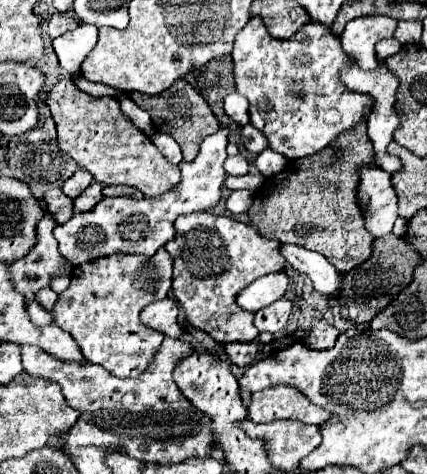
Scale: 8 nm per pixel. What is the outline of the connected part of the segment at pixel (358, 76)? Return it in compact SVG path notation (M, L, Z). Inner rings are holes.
M351 58L349 62L349 70L341 74L341 80L345 86L351 86L351 90L357 90L357 92L367 92L373 96L375 100L375 106L367 118L367 126L369 126L369 140L373 142L373 150L375 150L375 162L387 170L389 174L393 174L393 170L401 168L401 162L397 160L397 157L390 155L387 152L387 146L393 142L393 134L399 126L399 118L397 118L397 112L395 112L395 92L397 92L397 78L393 74L389 74L385 62L379 62L379 70L375 72L363 72L355 60Z

